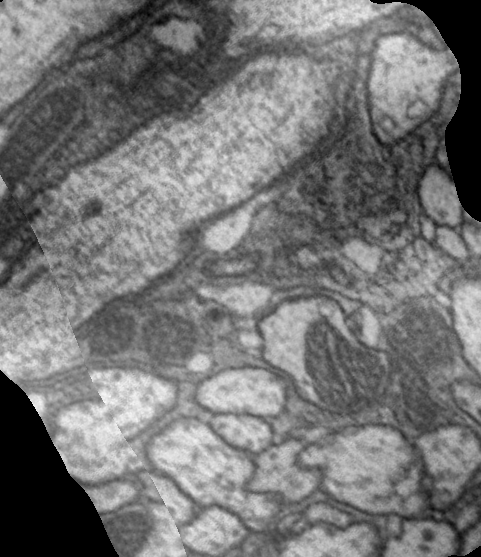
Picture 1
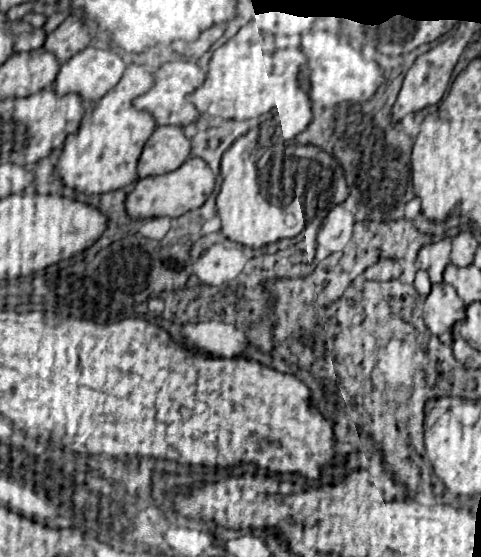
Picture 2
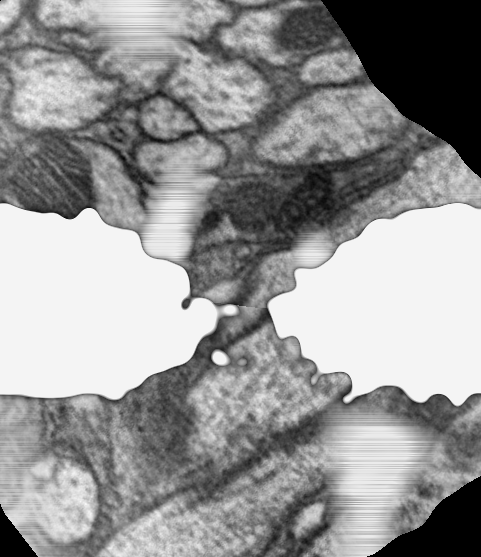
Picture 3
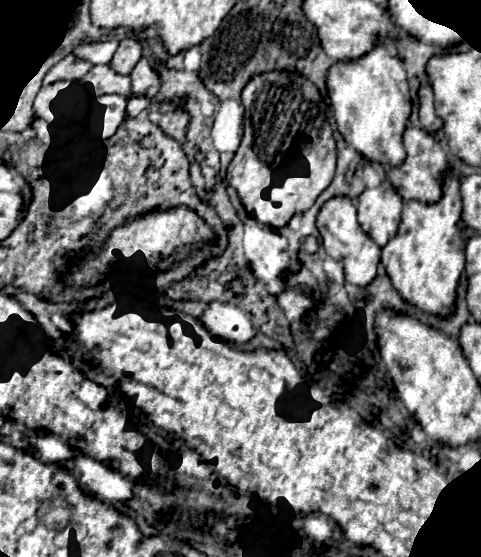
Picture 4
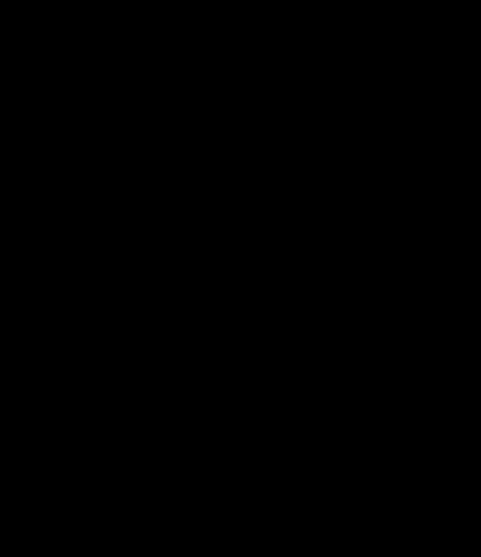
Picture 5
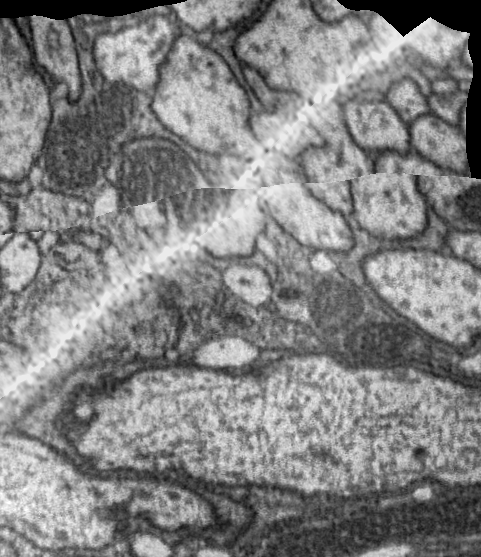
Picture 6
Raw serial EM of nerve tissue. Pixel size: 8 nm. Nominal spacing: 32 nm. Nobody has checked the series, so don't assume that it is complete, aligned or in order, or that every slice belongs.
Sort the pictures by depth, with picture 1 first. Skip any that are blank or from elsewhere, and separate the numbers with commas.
1, 6, 2, 3, 4

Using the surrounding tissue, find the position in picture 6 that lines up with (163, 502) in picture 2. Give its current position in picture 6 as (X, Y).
(249, 526)

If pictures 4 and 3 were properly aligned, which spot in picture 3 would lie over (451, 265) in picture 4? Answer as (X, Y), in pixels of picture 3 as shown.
(240, 68)

